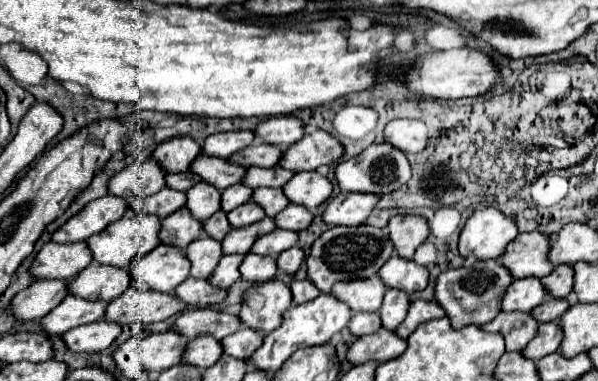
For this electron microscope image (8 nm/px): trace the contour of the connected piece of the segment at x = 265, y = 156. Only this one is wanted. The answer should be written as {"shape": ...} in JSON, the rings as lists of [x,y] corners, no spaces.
{"shape":[[[252,143],[250,147],[242,149],[242,151],[236,151],[234,155],[228,157],[230,163],[238,163],[242,167],[252,167],[252,165],[246,165],[246,163],[276,163],[280,161],[282,157],[282,151],[274,145],[266,145],[266,143]]]}

